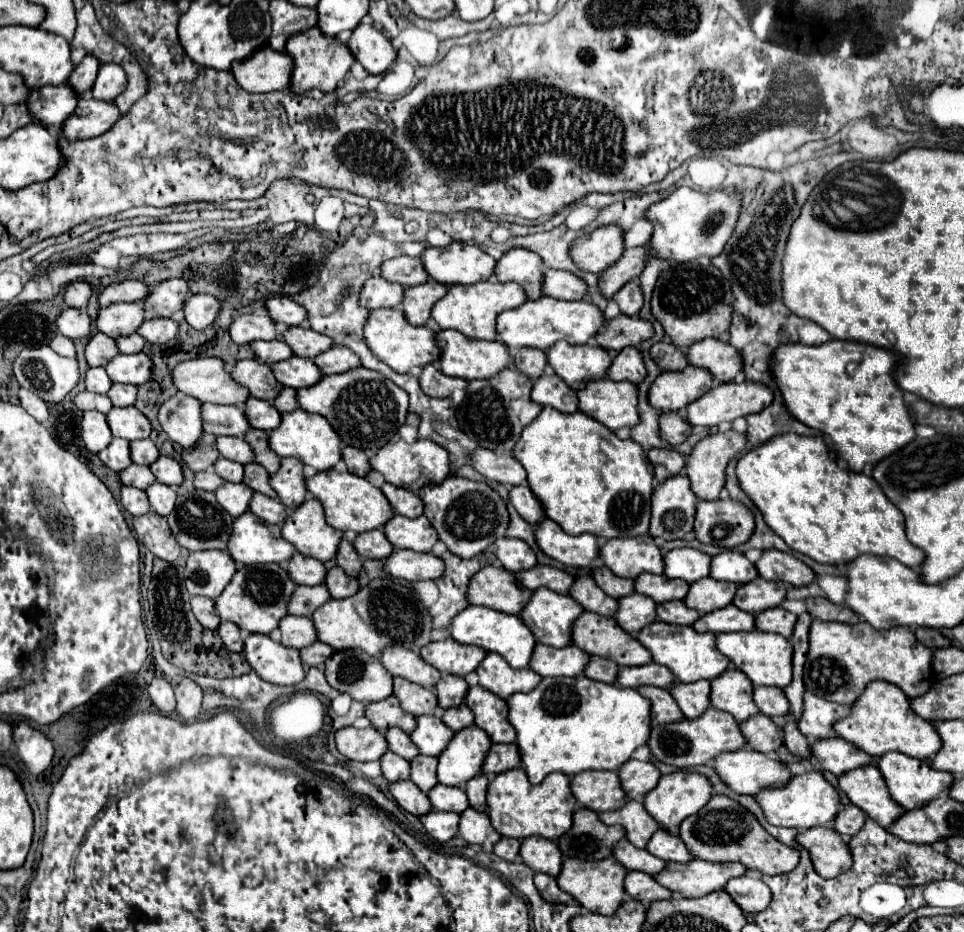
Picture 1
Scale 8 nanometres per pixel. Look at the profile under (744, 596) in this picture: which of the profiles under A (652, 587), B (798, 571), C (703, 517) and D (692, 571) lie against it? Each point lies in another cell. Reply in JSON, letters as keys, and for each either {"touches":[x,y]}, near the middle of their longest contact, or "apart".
{"A":"apart","B":{"touches":[773,580]},"C":"apart","D":"apart"}

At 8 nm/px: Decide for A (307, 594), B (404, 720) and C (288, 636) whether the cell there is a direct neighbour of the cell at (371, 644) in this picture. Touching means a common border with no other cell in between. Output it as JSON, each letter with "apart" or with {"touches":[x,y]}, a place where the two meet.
{"A":{"touches":[320,607]},"B":"apart","C":{"touches":[314,628]}}

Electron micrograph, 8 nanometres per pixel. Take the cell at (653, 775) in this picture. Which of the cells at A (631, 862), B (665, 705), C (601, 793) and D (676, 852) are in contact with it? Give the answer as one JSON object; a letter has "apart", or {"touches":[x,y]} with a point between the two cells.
{"A":"apart","B":"apart","C":{"touches":[621,785]},"D":"apart"}

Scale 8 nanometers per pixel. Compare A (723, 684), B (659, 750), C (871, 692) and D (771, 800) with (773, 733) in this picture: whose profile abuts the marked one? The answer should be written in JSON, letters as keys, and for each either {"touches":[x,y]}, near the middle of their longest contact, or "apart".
{"A":{"touches":[749,717]},"B":{"touches":[743,734]},"C":"apart","D":"apart"}

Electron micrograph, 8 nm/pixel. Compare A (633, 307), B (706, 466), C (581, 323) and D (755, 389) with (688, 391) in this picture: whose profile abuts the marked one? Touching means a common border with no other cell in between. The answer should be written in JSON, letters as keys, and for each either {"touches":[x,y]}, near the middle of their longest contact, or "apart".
{"A":"apart","B":"apart","C":"apart","D":{"touches":[700,397]}}

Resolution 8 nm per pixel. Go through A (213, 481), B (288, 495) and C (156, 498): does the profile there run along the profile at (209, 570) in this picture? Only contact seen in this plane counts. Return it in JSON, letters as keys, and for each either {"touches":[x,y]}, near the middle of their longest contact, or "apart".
{"A":"apart","B":"apart","C":"apart"}

